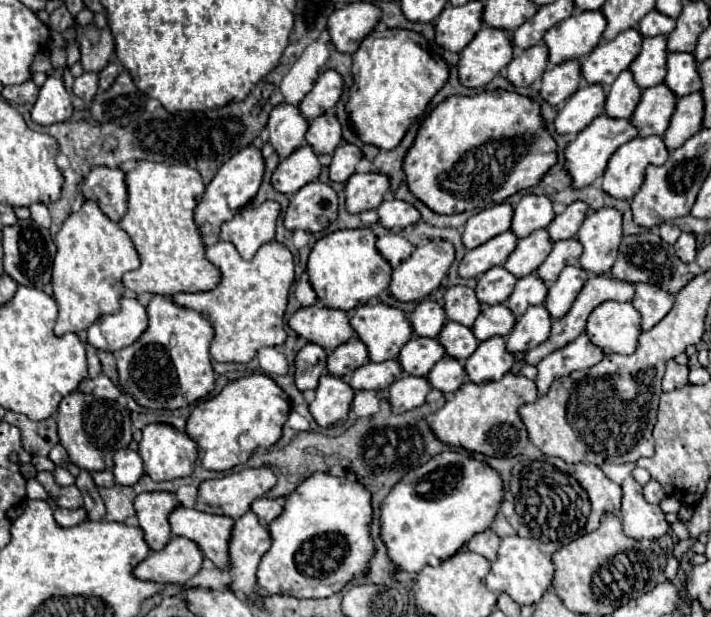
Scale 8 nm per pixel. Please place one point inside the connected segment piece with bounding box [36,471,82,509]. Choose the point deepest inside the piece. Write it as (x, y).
(69, 497)

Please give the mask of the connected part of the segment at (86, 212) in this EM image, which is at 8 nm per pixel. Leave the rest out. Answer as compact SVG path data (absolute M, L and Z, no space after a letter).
M94 199L84 201L82 209L64 221L56 235L56 245L58 253L52 269L52 297L56 299L60 313L54 333L80 333L88 329L100 315L118 311L118 301L124 293L122 275L140 267L140 255L130 235L126 235L116 221L108 219Z

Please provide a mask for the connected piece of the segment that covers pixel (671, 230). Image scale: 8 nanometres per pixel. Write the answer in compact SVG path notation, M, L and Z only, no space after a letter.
M664 223L664 225L660 225L658 227L658 233L660 233L660 237L666 241L666 243L676 243L676 239L680 237L680 229L678 227L674 227L674 225L670 225L670 223Z

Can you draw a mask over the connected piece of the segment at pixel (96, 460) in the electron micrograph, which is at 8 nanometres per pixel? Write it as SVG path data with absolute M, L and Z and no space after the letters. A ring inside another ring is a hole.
M74 391L60 401L56 421L58 439L66 449L70 463L86 471L110 471L114 467L114 453L128 447L132 441L130 411L116 401L96 399L94 395L86 395L82 391Z

